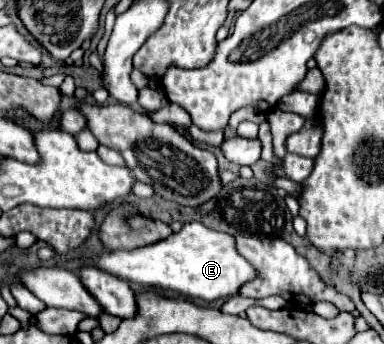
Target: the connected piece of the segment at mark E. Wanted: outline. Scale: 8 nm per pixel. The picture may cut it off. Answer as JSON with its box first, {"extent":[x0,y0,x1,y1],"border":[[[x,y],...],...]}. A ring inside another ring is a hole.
{"extent":[94,221,258,301],"border":[[[196,221],[184,223],[182,231],[174,233],[174,237],[158,241],[156,245],[146,245],[144,249],[134,249],[132,253],[104,251],[102,255],[94,257],[94,265],[116,277],[130,279],[146,287],[172,289],[204,301],[230,297],[238,293],[242,285],[258,277],[256,269],[244,257],[240,257],[236,241],[228,233],[212,231]]]}

